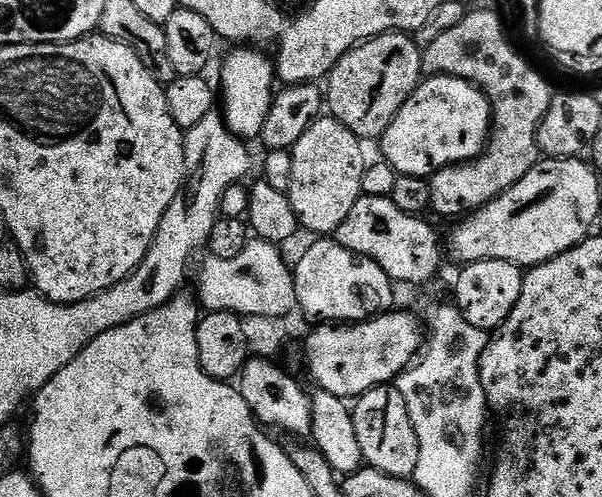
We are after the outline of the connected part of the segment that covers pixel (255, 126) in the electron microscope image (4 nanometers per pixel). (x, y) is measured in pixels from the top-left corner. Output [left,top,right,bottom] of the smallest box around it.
[218,47,278,139]

